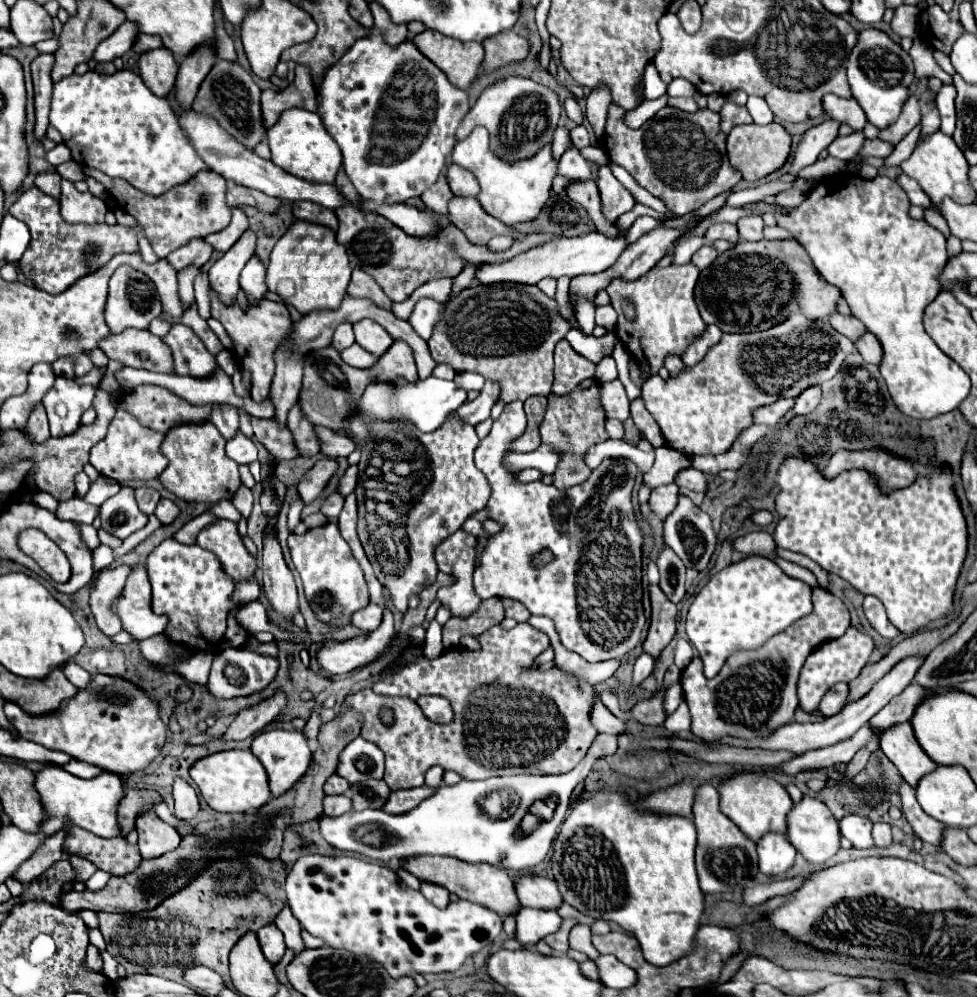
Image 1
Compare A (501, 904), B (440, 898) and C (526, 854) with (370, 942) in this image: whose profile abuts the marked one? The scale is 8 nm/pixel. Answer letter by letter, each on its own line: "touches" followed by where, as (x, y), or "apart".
A: touches (483, 906)
B: touches (431, 902)
C: touches (361, 856)

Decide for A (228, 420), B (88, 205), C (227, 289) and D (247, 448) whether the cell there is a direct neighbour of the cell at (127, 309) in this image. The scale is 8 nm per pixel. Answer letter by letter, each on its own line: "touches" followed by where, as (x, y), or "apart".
A: apart
B: apart
C: apart
D: apart

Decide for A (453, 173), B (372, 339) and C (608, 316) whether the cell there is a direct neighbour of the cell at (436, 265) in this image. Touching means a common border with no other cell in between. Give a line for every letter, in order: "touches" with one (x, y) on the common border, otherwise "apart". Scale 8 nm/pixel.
A: apart
B: apart
C: apart

